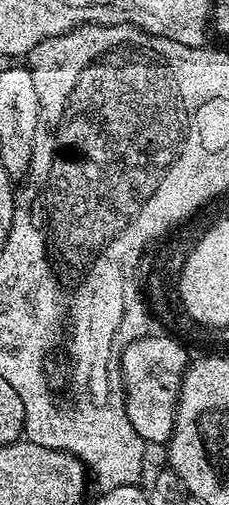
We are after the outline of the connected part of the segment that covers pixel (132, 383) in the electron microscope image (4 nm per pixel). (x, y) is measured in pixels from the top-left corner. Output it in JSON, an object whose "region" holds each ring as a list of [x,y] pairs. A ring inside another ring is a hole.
{"region":[[[147,333],[135,342],[129,342],[120,359],[122,385],[126,387],[126,411],[132,428],[147,444],[169,443],[174,431],[174,418],[182,393],[182,377],[186,375],[188,357],[177,337],[169,333]]]}

